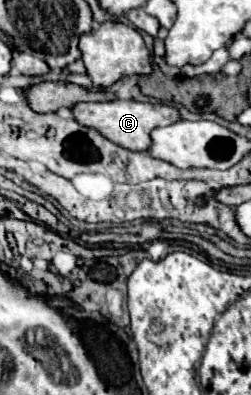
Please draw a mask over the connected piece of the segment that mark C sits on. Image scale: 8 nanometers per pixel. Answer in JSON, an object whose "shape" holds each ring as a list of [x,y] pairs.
{"shape":[[[108,101],[108,103],[78,103],[74,105],[74,115],[80,125],[98,129],[104,137],[114,141],[116,145],[122,145],[130,151],[148,151],[152,143],[152,129],[172,125],[180,121],[180,111],[166,103],[140,103],[140,101]]]}

